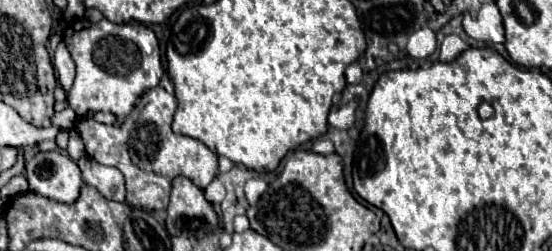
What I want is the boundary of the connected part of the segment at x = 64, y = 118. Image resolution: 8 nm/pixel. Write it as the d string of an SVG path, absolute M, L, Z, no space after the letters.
M65 109L65 111L61 111L61 113L55 113L51 121L53 121L53 125L65 125L65 127L73 129L75 123L77 123L77 115L75 115L73 109Z

